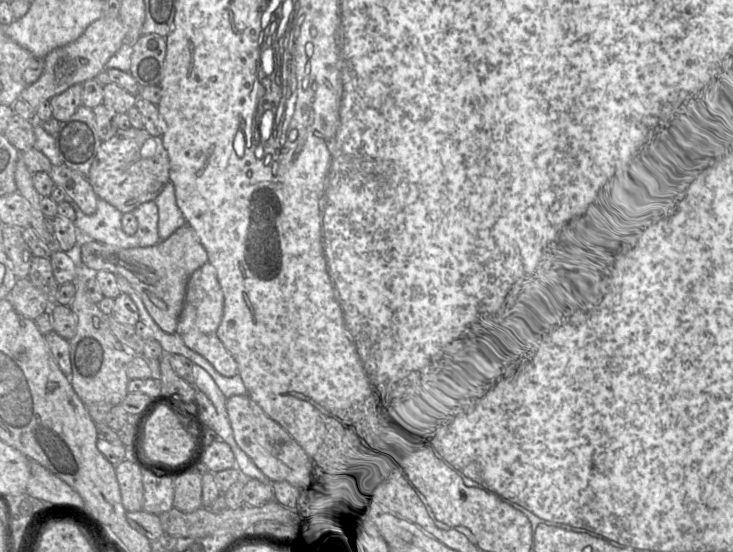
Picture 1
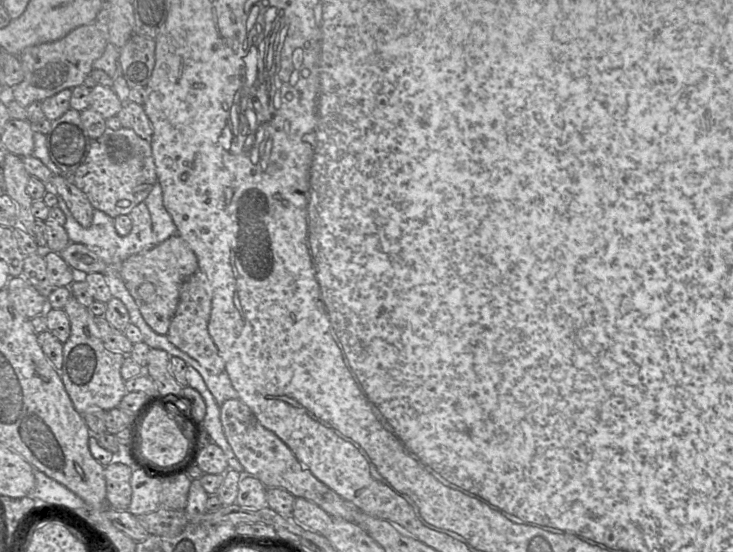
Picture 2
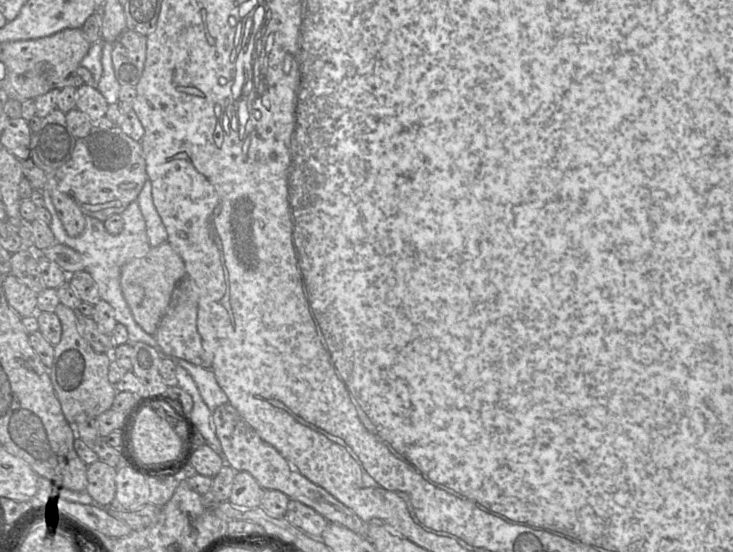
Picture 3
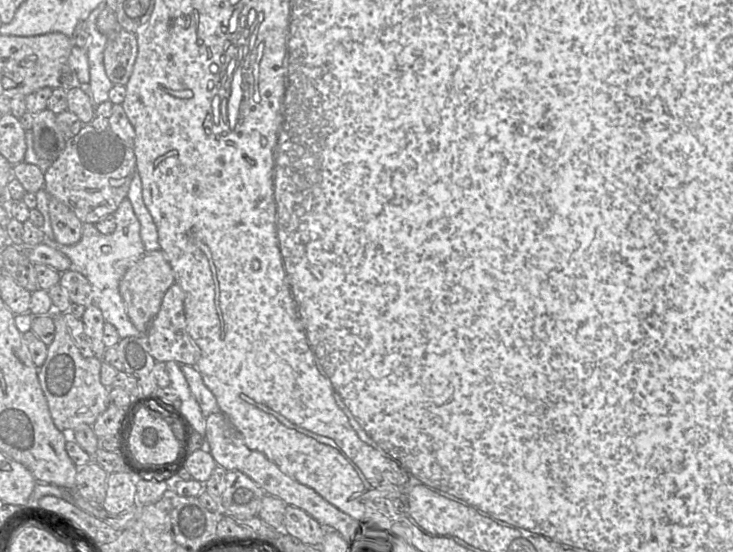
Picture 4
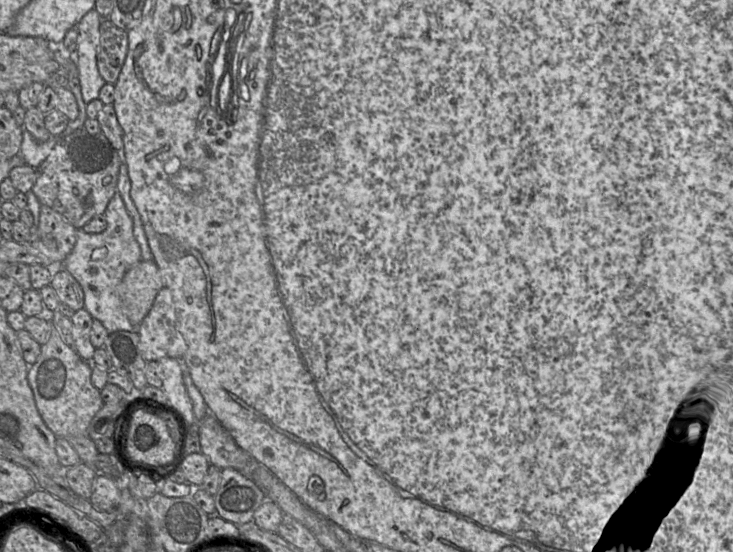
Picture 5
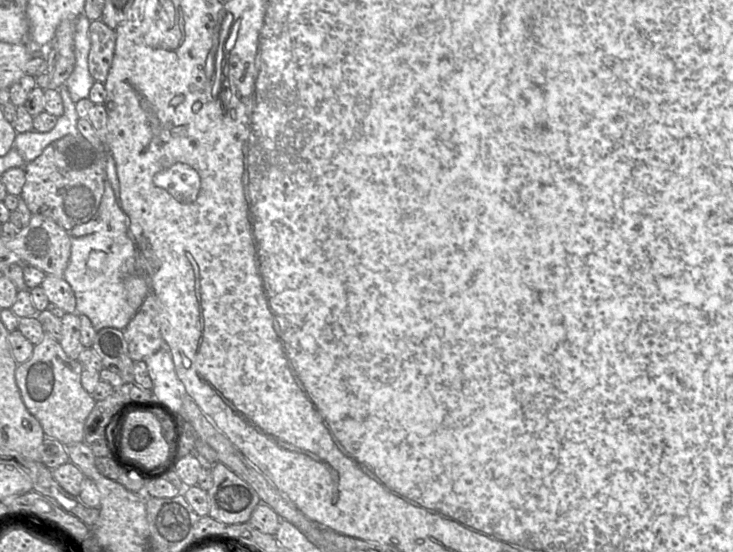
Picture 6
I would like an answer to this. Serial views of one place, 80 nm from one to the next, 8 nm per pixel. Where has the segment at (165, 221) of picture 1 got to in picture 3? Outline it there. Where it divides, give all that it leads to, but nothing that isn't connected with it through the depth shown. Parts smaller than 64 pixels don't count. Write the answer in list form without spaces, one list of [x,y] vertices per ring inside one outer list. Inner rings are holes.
[[[149,180],[144,184],[136,202],[145,220],[147,238],[151,248],[166,242],[168,239],[167,230],[153,203],[151,182]]]

